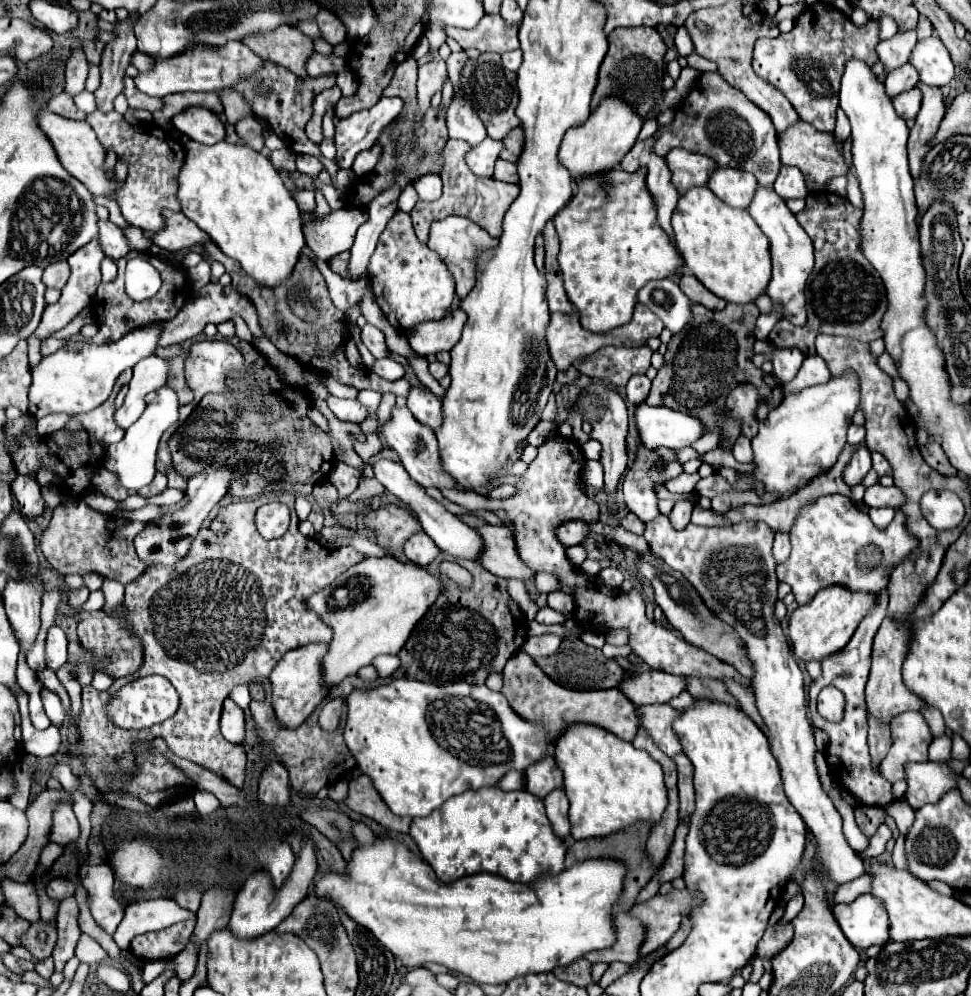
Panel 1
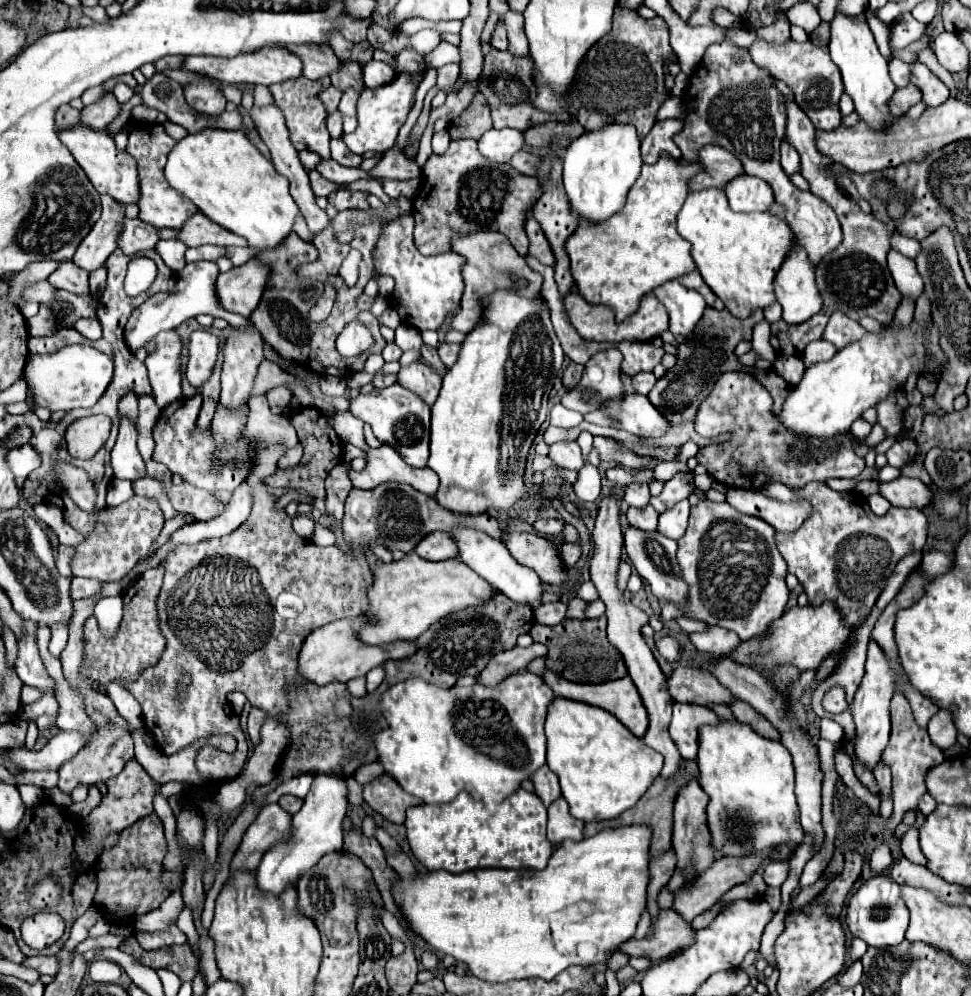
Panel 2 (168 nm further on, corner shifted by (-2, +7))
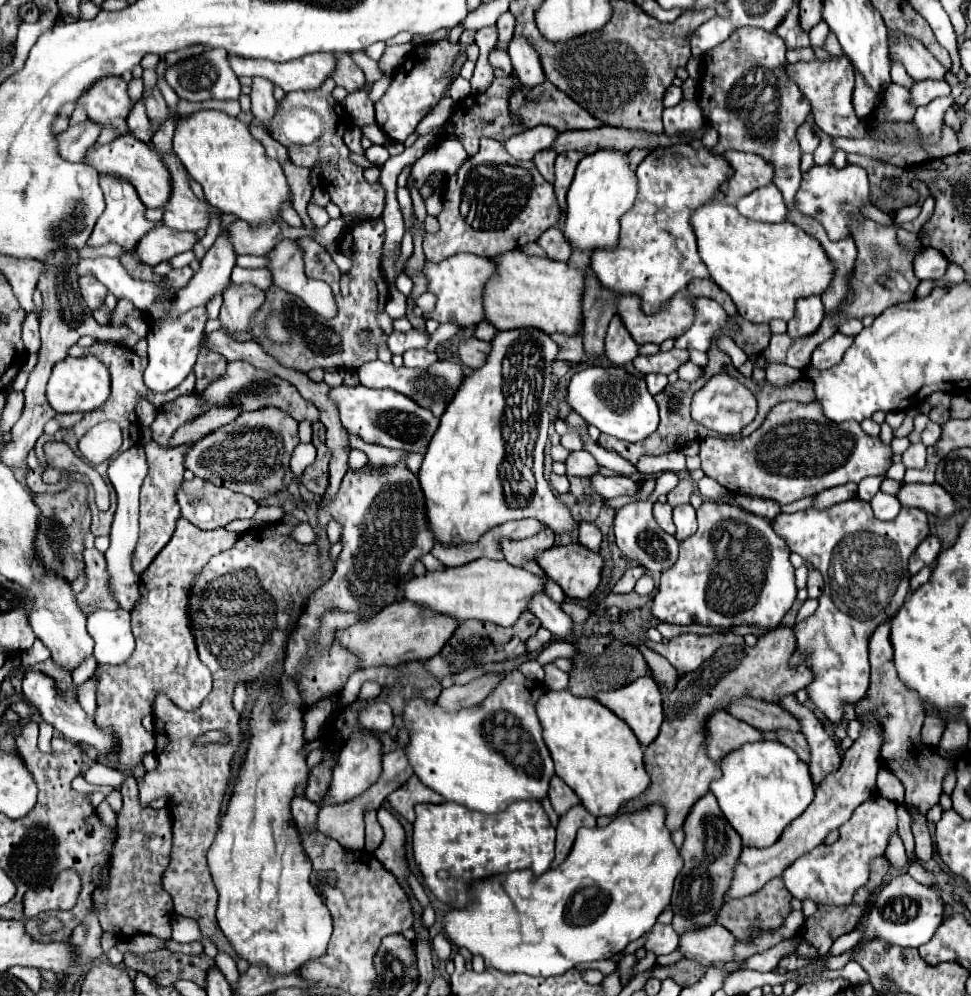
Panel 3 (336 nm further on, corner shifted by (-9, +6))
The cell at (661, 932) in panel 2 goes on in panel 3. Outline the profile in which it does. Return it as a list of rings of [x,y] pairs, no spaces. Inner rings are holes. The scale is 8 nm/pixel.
[[[714,923],[698,931],[688,931],[680,937],[680,949],[688,959],[694,959],[706,967],[714,963],[734,961],[734,935],[722,925]]]

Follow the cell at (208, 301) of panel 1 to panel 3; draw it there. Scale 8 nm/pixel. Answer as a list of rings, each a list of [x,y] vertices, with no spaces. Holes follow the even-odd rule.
[[[284,239],[276,245],[270,257],[270,271],[274,285],[300,297],[314,313],[330,319],[336,315],[336,299],[324,297],[324,281],[310,281],[304,275],[302,249],[296,241]]]

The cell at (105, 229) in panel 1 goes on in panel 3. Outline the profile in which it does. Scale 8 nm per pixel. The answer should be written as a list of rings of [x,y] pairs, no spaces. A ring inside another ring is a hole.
[[[156,227],[140,239],[136,251],[144,263],[158,265],[172,259],[174,255],[190,251],[198,241],[200,237],[196,233],[180,233],[170,231],[170,227]]]

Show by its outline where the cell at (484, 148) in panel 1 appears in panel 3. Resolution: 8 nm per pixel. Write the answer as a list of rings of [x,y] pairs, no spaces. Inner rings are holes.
[[[538,125],[538,127],[532,127],[532,129],[520,133],[520,135],[510,137],[504,145],[514,159],[532,161],[538,151],[550,149],[556,137],[558,137],[558,131],[554,127]]]

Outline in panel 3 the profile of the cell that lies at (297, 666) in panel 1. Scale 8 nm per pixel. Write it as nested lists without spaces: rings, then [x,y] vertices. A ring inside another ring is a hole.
[[[408,599],[392,603],[390,607],[382,609],[378,615],[370,619],[362,619],[354,623],[348,629],[336,631],[336,639],[354,651],[360,659],[360,667],[374,667],[374,665],[398,665],[398,663],[408,663],[408,661],[420,661],[420,659],[430,659],[442,651],[446,645],[446,639],[454,633],[454,627],[458,627],[460,621],[456,621],[452,615],[444,613],[434,613],[420,603],[412,603]]]

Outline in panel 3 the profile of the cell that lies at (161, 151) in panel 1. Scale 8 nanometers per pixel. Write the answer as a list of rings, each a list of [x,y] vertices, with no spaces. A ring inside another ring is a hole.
[[[162,155],[164,163],[172,175],[172,195],[164,205],[164,223],[176,231],[200,231],[210,223],[210,215],[220,215],[210,203],[200,201],[186,179],[186,171],[176,155]]]

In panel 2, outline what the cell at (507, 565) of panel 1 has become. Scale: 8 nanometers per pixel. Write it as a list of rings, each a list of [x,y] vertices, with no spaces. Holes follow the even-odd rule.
[[[507,530],[507,532],[503,532],[501,540],[507,546],[509,554],[521,566],[531,568],[541,578],[543,584],[559,586],[561,582],[565,582],[567,570],[563,570],[559,552],[543,536],[537,536],[533,532]]]

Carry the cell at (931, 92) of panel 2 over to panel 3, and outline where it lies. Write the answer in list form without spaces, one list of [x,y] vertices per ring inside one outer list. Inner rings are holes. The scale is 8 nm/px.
[[[894,33],[890,41],[890,61],[902,63],[914,81],[944,79],[944,67],[934,59],[934,55],[922,43],[904,33]]]

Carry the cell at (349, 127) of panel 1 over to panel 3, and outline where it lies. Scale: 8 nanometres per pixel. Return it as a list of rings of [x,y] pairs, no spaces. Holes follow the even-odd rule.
[[[448,39],[434,41],[428,45],[418,45],[410,57],[396,69],[392,83],[384,97],[376,103],[376,123],[394,141],[404,143],[408,135],[414,133],[416,125],[426,117],[426,113],[438,105],[444,91],[452,79],[452,67],[456,57],[462,53],[460,43],[450,43]]]

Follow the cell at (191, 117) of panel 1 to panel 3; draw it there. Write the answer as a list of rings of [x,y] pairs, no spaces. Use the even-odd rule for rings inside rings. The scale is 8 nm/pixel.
[[[208,49],[196,57],[188,57],[178,61],[176,65],[170,65],[164,71],[166,83],[176,91],[180,99],[186,101],[206,101],[206,99],[218,99],[218,101],[228,101],[228,99],[238,99],[240,95],[240,83],[234,71],[228,67],[228,55],[222,49]]]

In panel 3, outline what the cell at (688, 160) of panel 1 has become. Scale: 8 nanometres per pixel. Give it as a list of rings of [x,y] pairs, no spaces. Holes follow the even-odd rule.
[[[726,151],[726,161],[734,167],[734,175],[722,185],[722,193],[730,203],[738,201],[742,195],[756,191],[758,187],[770,185],[774,177],[774,167],[766,163],[760,155],[742,153],[742,151]]]

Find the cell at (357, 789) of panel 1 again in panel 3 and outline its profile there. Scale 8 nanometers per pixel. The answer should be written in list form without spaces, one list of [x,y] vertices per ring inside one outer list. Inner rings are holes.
[[[412,775],[402,787],[398,787],[394,793],[390,793],[388,801],[410,823],[414,823],[414,817],[416,817],[414,805],[418,805],[420,801],[422,803],[444,803],[442,795],[426,789],[426,785],[420,779],[416,779],[416,775]]]

